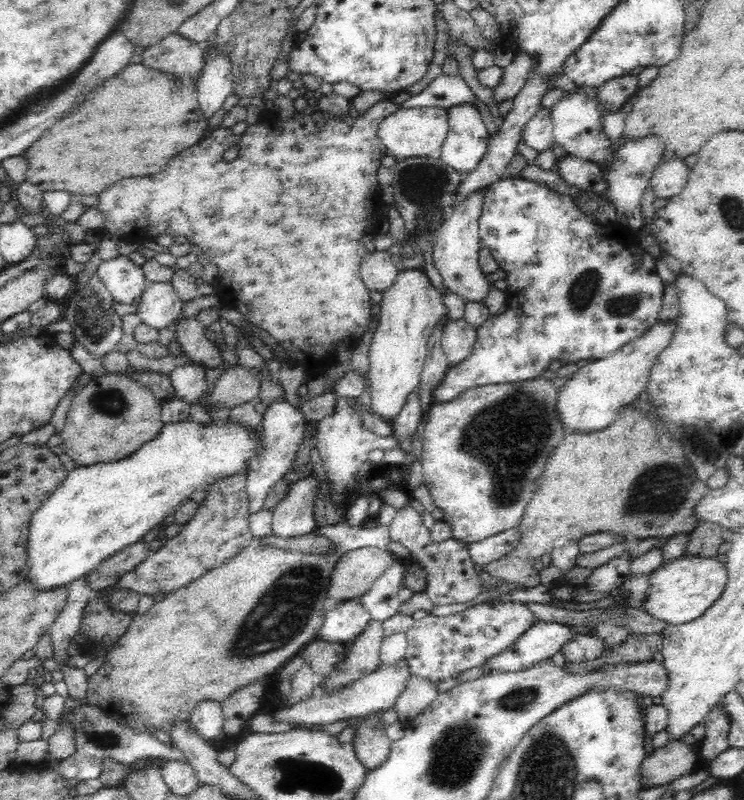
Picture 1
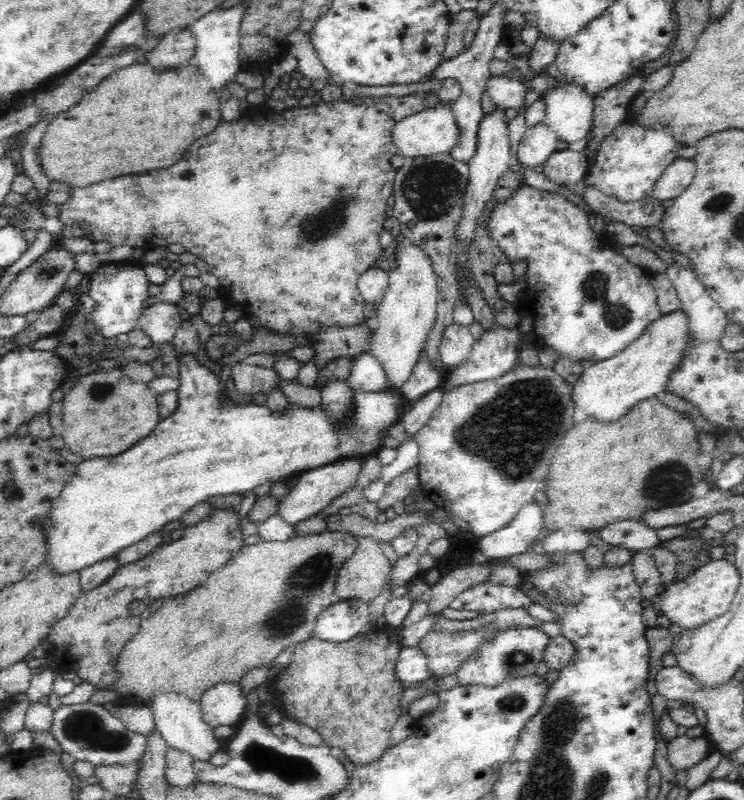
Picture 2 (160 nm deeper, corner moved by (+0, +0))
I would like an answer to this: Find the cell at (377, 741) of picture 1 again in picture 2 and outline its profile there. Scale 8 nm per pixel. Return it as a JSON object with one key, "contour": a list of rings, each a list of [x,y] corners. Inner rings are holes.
{"contour":[[[388,624],[378,626],[373,634],[358,634],[347,642],[327,642],[310,638],[293,648],[287,669],[268,680],[269,691],[273,694],[273,705],[283,715],[298,724],[306,724],[317,730],[323,742],[331,748],[340,748],[356,766],[379,759],[390,748],[390,730],[403,714],[401,708],[404,686],[396,679],[396,660],[403,650],[401,634]]]}

